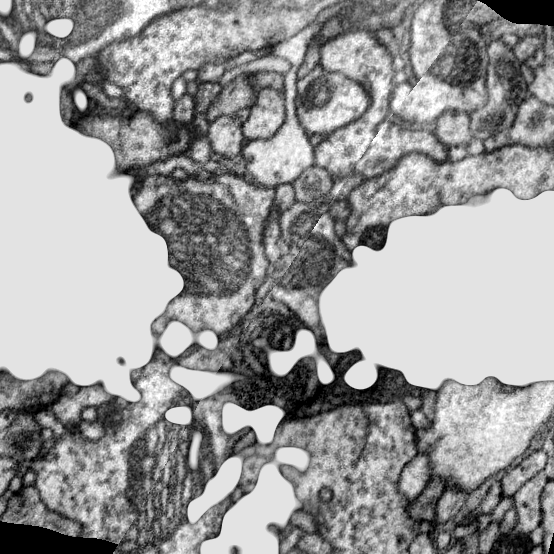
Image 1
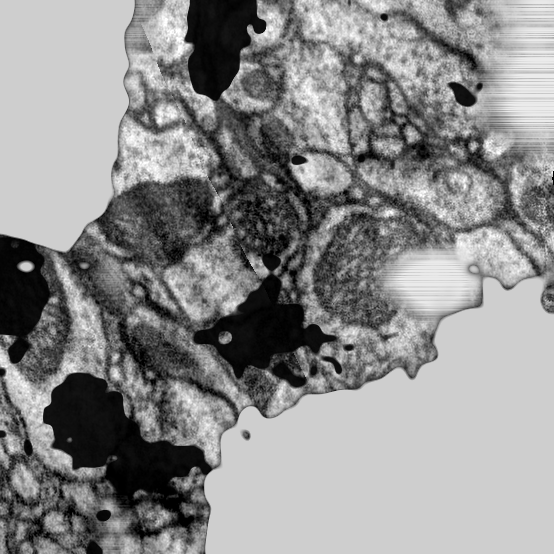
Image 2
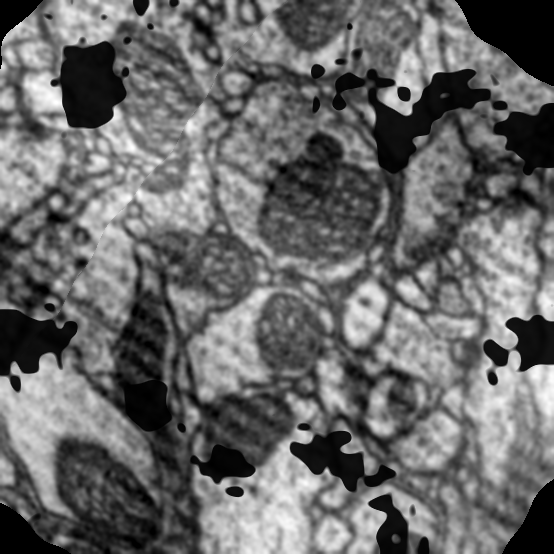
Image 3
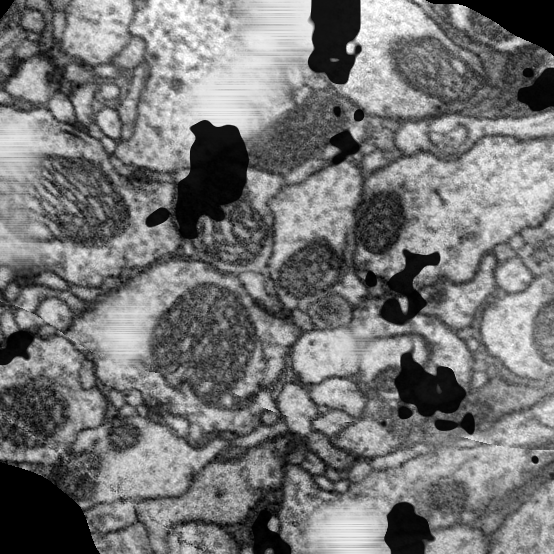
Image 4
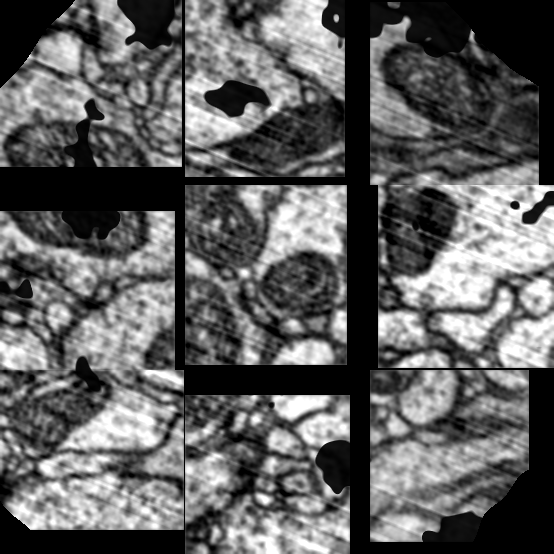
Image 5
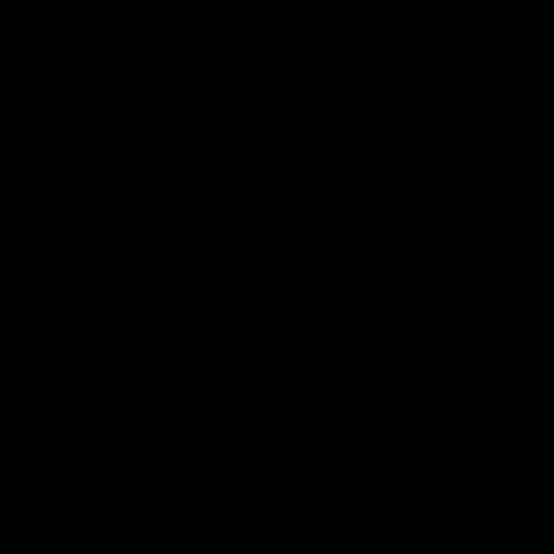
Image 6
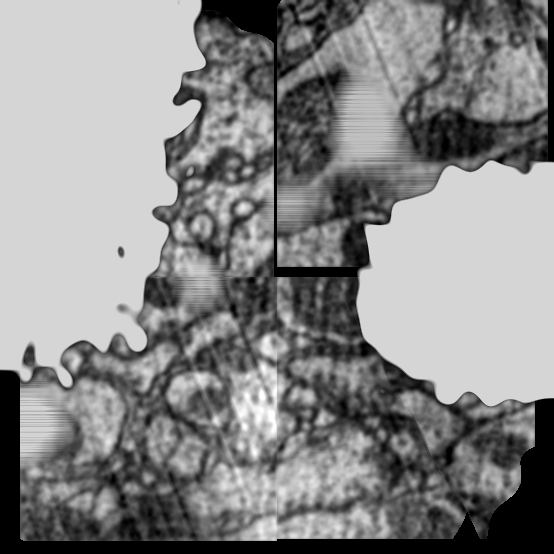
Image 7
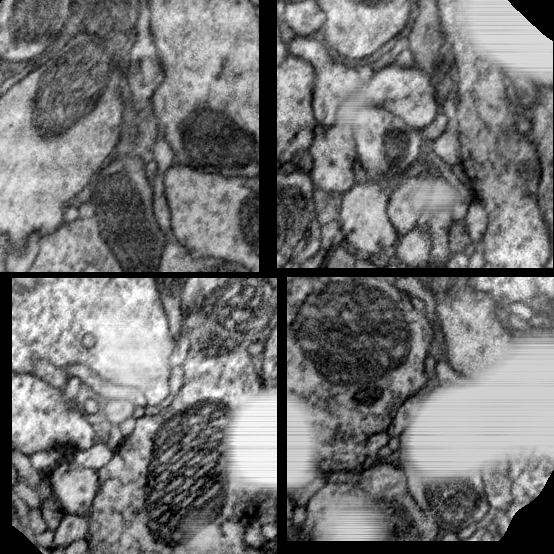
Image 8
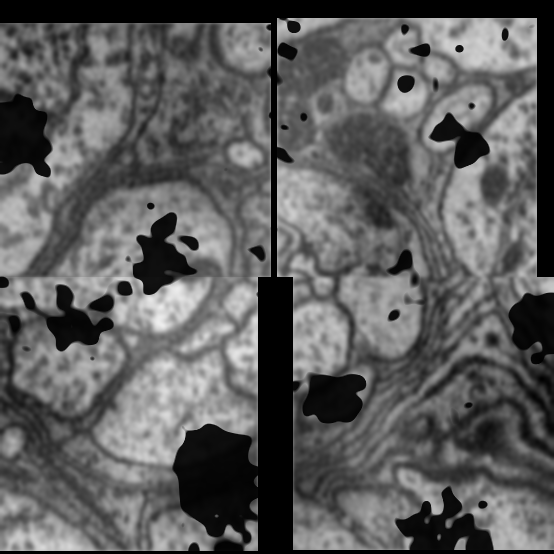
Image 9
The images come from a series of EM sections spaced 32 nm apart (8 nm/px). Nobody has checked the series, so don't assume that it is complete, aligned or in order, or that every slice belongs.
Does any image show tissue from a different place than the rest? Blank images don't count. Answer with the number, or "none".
9

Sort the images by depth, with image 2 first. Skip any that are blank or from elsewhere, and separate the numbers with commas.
2, 7, 3, 5, 8, 1, 4

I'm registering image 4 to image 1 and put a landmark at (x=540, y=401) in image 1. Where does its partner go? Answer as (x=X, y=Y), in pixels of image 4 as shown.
(x=398, y=11)

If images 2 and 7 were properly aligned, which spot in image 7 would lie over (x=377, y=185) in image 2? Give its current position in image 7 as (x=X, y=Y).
(x=312, y=357)

